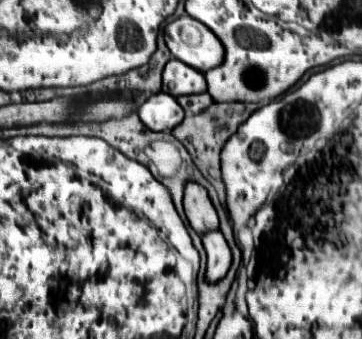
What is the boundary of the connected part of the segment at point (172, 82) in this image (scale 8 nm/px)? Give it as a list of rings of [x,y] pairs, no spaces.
[[[170,59],[162,73],[162,91],[172,97],[204,93],[206,81],[198,69],[192,69],[190,65],[184,65],[178,59]]]

